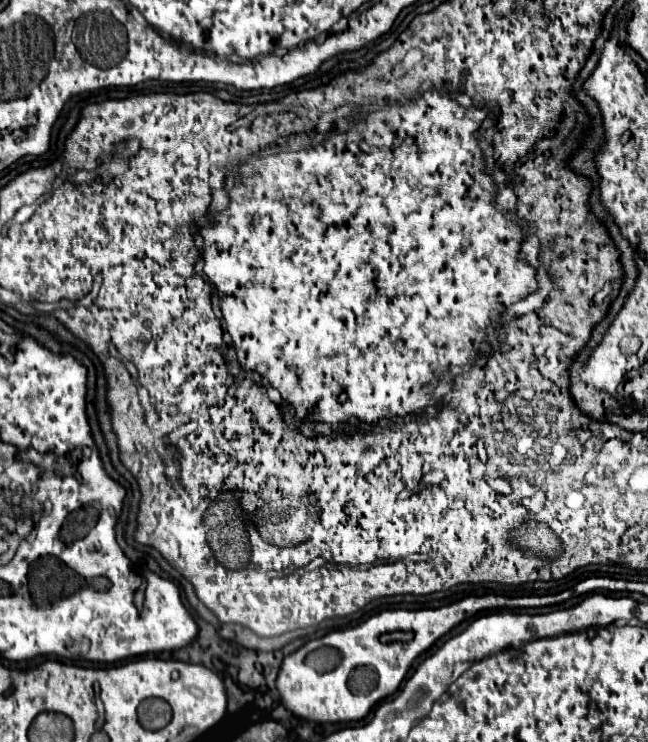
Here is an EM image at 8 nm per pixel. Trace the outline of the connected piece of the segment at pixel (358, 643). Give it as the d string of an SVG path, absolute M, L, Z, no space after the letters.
M482 595L464 597L440 609L394 609L376 613L356 627L332 631L288 655L276 679L280 697L294 715L315 724L361 720L380 701L390 699L398 691L414 659L458 623L480 611L516 607L520 607L520 597Z

